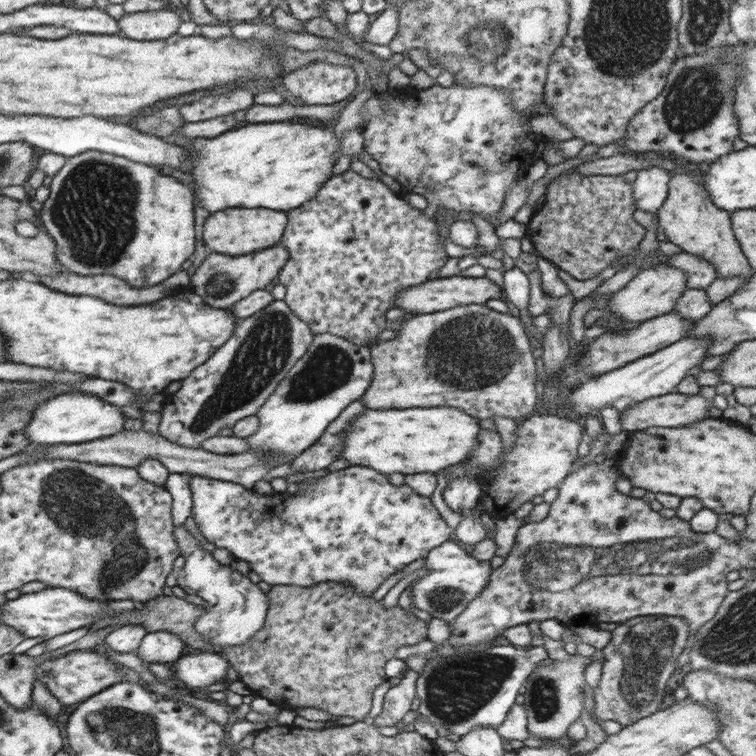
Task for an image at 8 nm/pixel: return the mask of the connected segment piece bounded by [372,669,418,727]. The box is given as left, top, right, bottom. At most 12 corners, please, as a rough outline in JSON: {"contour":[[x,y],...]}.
{"contour":[[405,669],[387,689],[375,727],[403,720],[416,696],[417,673]]}

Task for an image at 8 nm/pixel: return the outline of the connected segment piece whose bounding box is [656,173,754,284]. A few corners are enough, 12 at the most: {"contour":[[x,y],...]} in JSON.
{"contour":[[670,173],[656,210],[671,244],[716,277],[754,273],[691,173]]}

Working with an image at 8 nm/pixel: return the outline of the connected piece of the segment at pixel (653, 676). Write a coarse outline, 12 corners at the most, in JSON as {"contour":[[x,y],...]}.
{"contour":[[638,616],[610,633],[593,689],[622,727],[659,708],[688,624]]}

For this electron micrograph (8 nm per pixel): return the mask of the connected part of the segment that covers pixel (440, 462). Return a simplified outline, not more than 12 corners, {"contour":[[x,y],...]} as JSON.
{"contour":[[457,407],[365,410],[341,458],[381,474],[468,458],[477,418]]}

